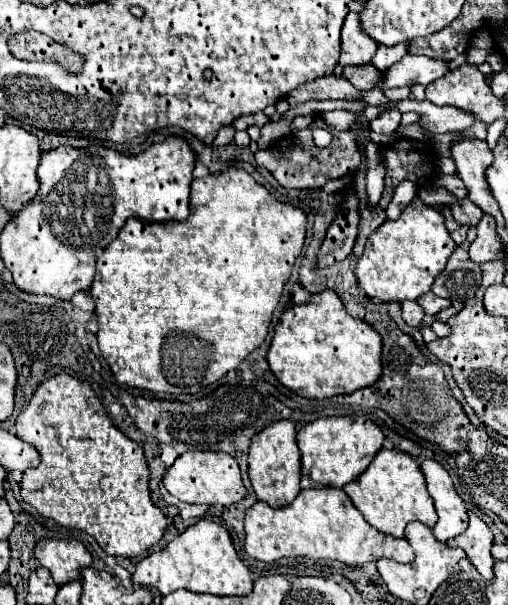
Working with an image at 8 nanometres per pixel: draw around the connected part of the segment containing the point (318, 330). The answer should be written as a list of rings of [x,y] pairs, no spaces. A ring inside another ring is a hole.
[[[324,290],[314,294],[306,304],[284,310],[282,320],[274,328],[274,338],[268,350],[268,366],[282,386],[302,398],[332,398],[352,394],[364,386],[374,384],[380,372],[382,338],[352,318],[336,292]]]

